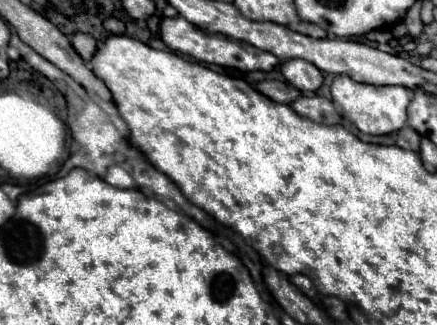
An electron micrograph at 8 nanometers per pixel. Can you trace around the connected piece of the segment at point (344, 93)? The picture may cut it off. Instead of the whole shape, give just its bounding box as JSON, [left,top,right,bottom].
[332,75,410,135]

